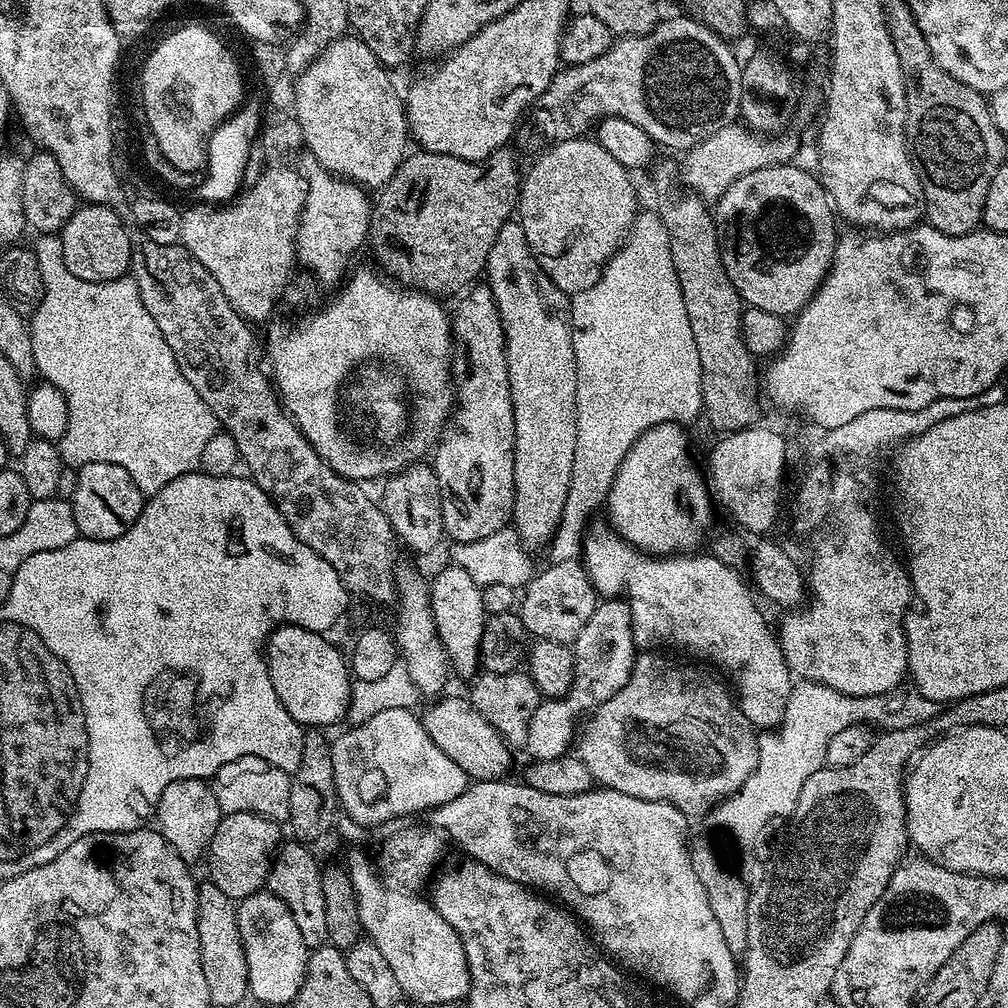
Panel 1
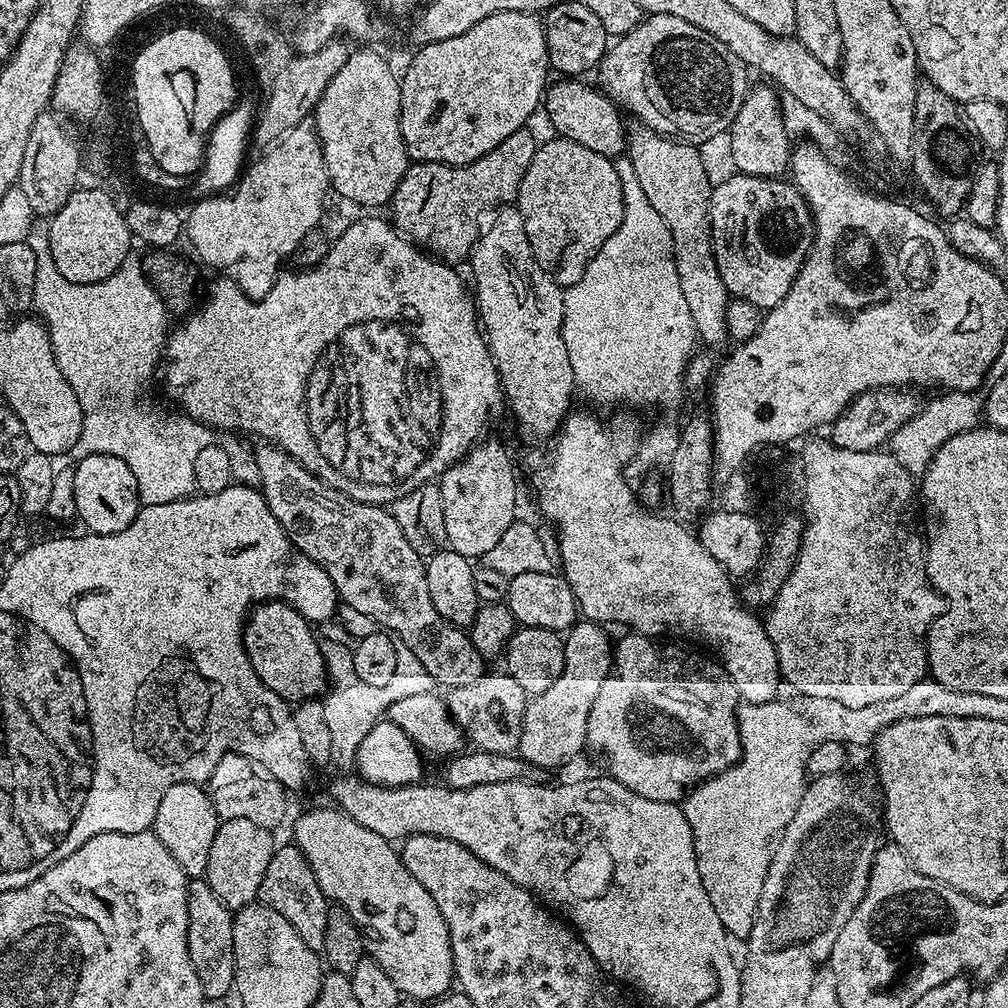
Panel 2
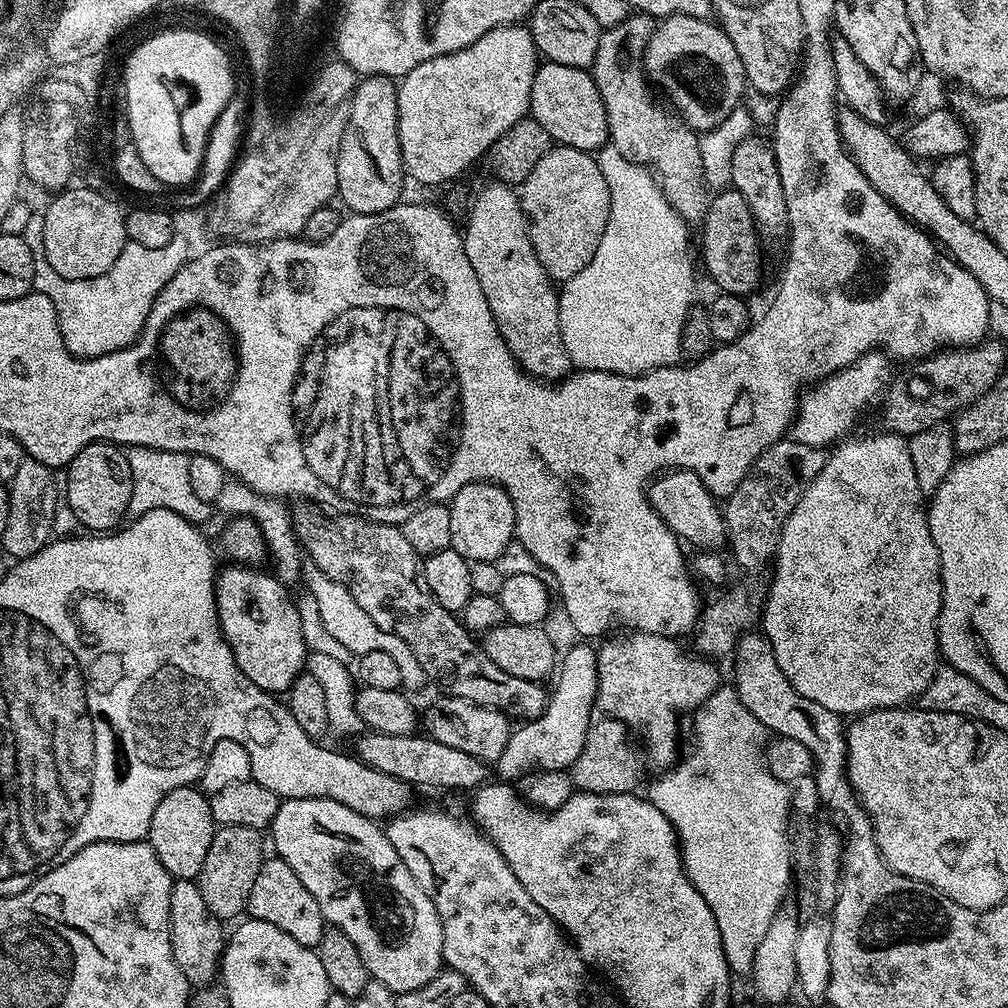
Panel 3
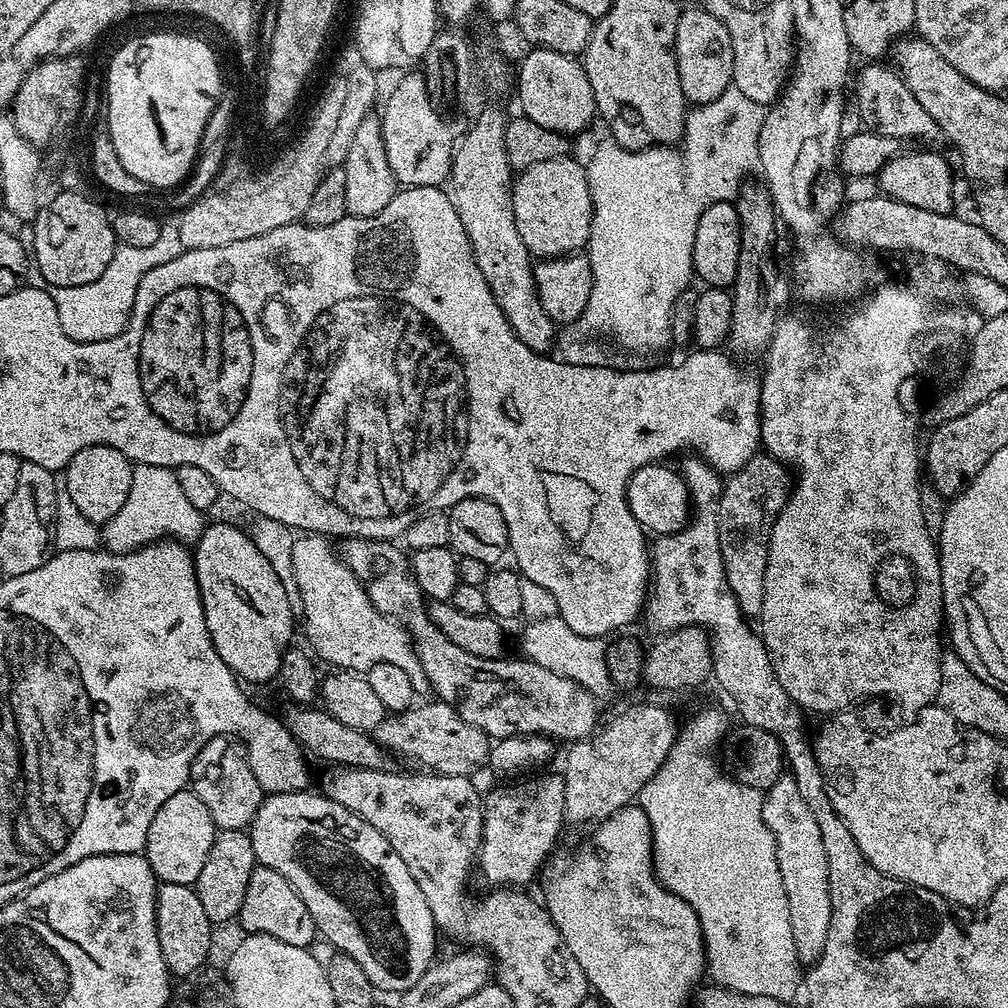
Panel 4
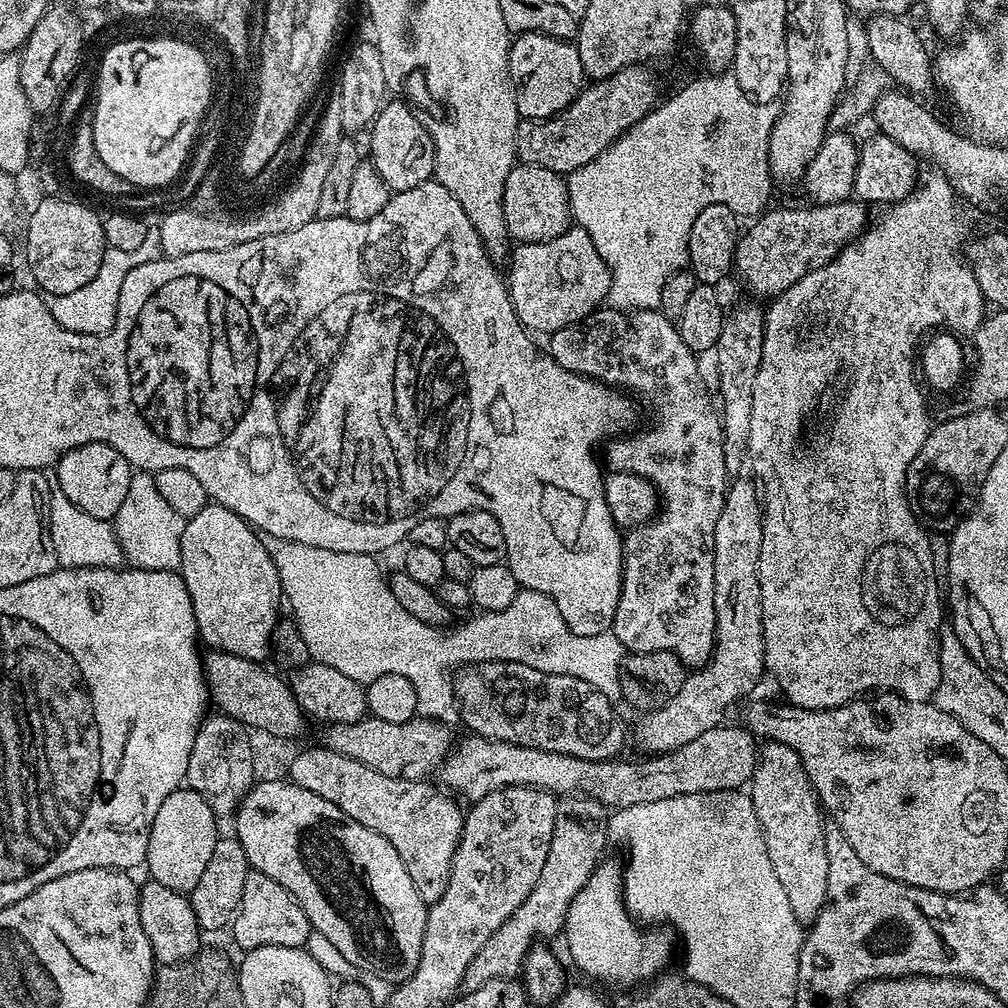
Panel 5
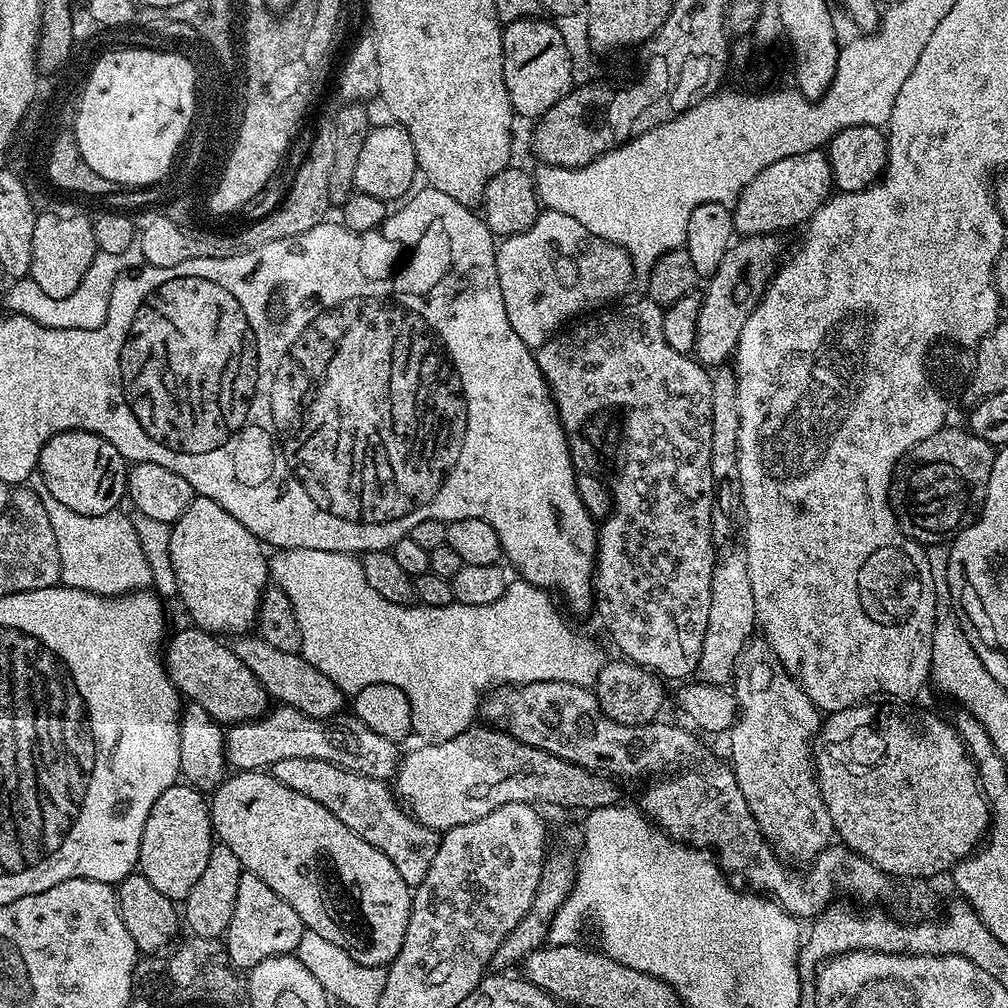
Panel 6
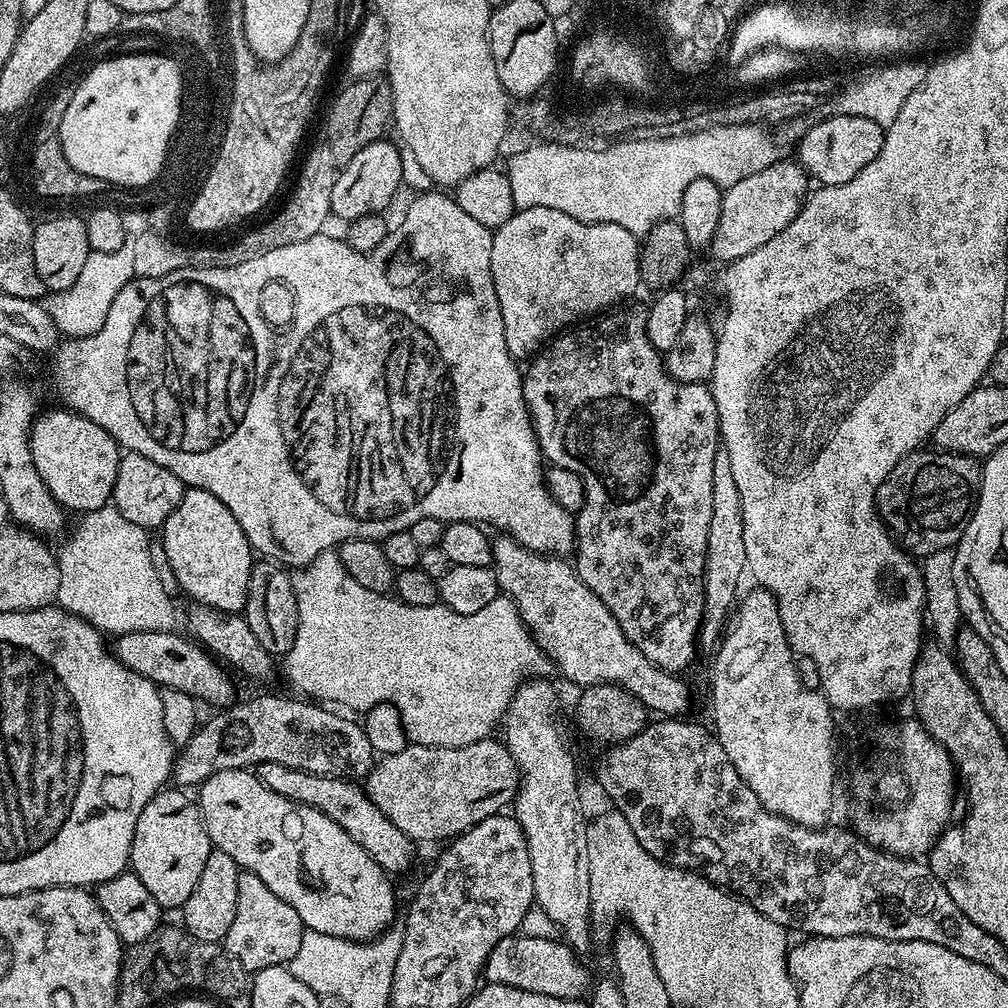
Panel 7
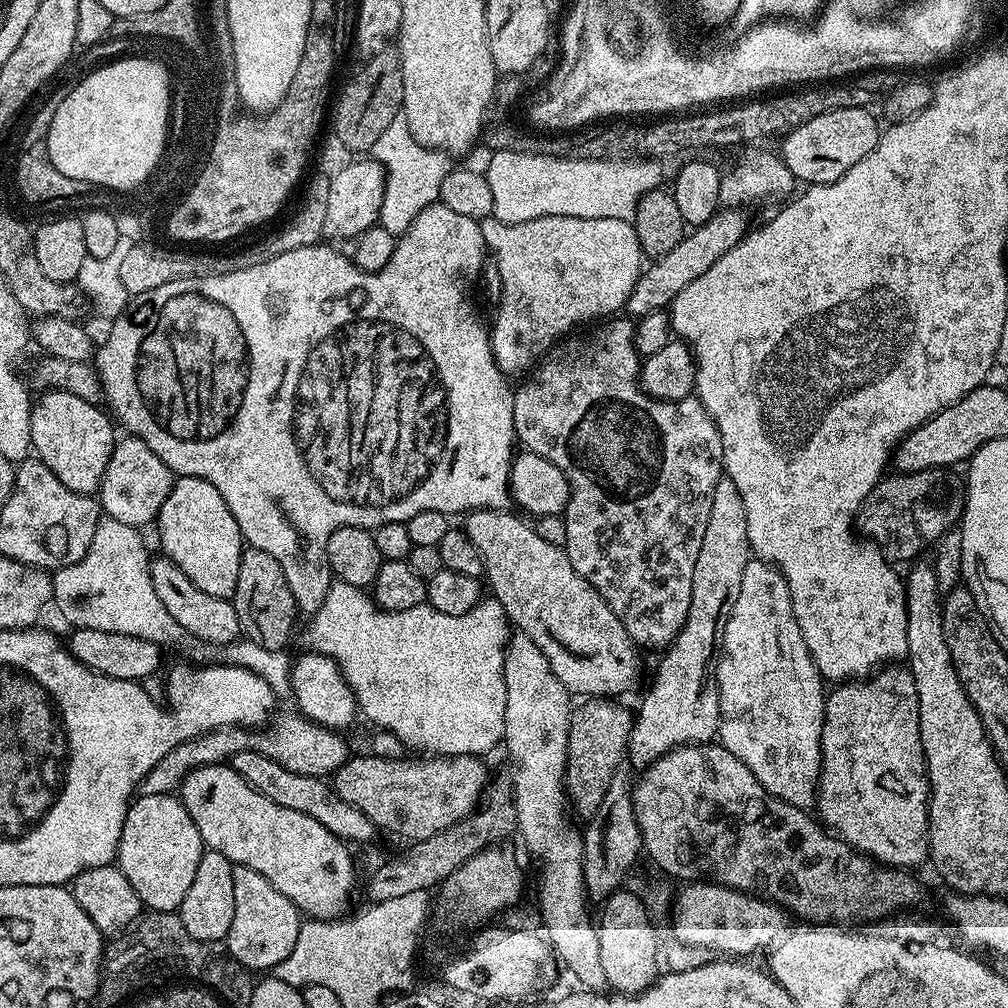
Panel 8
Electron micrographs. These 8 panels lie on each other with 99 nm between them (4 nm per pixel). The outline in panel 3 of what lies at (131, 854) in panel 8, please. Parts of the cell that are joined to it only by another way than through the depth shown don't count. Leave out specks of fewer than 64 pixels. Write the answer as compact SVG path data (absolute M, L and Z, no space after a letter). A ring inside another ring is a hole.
M199 787L175 788L165 794L162 802L158 802L158 810L154 810L154 818L150 818L146 839L173 881L196 880L202 870L202 858L206 858L206 850L210 850L217 827Z

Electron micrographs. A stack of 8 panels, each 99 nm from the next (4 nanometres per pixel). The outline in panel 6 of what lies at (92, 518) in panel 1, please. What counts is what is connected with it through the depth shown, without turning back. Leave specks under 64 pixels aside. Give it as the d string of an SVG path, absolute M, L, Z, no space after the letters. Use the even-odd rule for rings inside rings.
M82 431L56 432L48 439L46 446L42 446L38 476L44 479L42 487L50 490L50 494L54 494L54 498L58 498L58 502L62 502L62 506L70 506L70 510L74 510L78 514L97 516L115 512L121 507L120 499L123 501L128 491L129 467L130 464L126 457L118 454L118 450L114 450L114 446L110 446L110 442L106 442L104 436Z

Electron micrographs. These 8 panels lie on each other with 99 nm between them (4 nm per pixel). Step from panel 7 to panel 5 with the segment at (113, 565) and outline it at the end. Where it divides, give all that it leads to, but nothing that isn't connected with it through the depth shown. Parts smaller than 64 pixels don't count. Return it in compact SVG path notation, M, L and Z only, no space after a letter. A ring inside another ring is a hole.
M55 482L50 486L50 538L54 542L56 562L62 568L118 568L125 563L124 551L112 520L94 518L78 510Z

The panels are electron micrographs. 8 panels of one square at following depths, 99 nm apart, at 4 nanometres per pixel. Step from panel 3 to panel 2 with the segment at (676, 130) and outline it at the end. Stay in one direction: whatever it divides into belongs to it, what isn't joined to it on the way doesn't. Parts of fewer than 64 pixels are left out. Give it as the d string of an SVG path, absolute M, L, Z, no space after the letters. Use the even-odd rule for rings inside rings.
M639 122L629 123L626 128L626 159L634 166L634 175L638 177L638 186L642 186L642 194L646 194L646 202L658 210L658 218L662 218L670 230L678 286L682 286L686 306L690 306L690 318L694 318L699 343L715 350L728 340L726 306L730 294L722 282L722 274L718 274L712 249L710 198L714 184L708 181L708 168L696 148L699 147L695 143L663 136Z

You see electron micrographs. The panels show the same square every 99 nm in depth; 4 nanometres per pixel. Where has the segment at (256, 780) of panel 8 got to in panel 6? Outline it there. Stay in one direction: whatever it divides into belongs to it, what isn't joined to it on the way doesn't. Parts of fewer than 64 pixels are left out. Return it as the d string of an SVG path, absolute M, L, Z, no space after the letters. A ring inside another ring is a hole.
M282 758L282 762L274 762L270 765L270 774L278 782L282 782L282 786L290 786L290 790L298 790L298 794L306 794L310 798L314 798L314 802L318 802L318 806L326 806L326 810L330 810L330 814L334 814L334 818L338 818L342 822L342 826L350 826L350 830L354 830L354 834L358 834L358 838L362 838L366 842L370 842L370 846L382 850L382 854L386 854L386 858L390 858L390 862L394 862L394 870L398 870L402 874L402 878L408 883L409 888L415 890L426 878L430 864L438 853L441 837L436 830L423 825L412 816L411 812L405 810L400 800L397 799L395 791L385 781L375 780L369 776L339 768L330 762L322 762L318 758Z

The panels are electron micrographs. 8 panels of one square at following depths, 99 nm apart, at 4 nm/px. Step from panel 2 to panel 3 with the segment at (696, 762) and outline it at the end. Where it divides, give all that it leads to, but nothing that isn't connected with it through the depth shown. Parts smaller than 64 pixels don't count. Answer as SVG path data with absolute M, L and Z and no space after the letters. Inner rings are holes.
M624 630L609 635L604 642L596 653L596 704L599 711L601 708L605 717L622 722L635 735L637 732L647 763L657 764L660 770L667 769L678 759L676 735L680 728L676 725L676 712L672 708L695 710L706 703L710 694L721 687L720 672L712 665L715 663L711 659L691 651L683 652L676 645L679 643L670 636Z

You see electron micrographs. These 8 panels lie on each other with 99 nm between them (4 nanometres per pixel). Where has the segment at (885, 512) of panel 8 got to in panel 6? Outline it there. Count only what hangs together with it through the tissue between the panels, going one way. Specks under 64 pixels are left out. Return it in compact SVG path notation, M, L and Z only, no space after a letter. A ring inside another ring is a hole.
M964 426L939 428L934 434L930 434L930 438L918 442L918 446L911 448L908 455L904 457L892 482L890 499L901 530L912 540L917 540L925 546L948 544L955 540L956 534L971 526L980 515L996 454L997 449L993 444L978 438Z

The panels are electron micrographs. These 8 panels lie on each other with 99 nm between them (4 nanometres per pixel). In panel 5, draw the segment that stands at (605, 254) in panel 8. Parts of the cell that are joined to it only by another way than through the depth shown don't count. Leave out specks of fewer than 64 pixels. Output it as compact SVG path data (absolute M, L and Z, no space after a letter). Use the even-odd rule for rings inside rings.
M579 226L568 227L562 234L558 234L558 238L529 244L517 243L511 249L506 267L508 267L506 283L512 305L521 324L532 334L537 334L536 332L551 334L562 330L562 326L570 326L586 318L607 301L612 281L612 272L606 266L606 262L602 262L602 254L594 250L594 242L590 242L590 234L586 234L586 230Z

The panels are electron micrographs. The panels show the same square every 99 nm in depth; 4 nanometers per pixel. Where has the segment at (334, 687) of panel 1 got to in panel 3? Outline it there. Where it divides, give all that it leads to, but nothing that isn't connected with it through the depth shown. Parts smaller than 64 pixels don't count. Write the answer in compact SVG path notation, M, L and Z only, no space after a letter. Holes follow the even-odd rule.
M228 566L216 577L216 609L220 619L220 629L224 635L224 641L230 646L234 654L234 662L254 686L258 686L263 692L273 694L287 693L288 687L294 682L294 678L305 671L306 661L310 651L304 644L301 622L293 593L277 580L271 571L259 572L256 566Z

